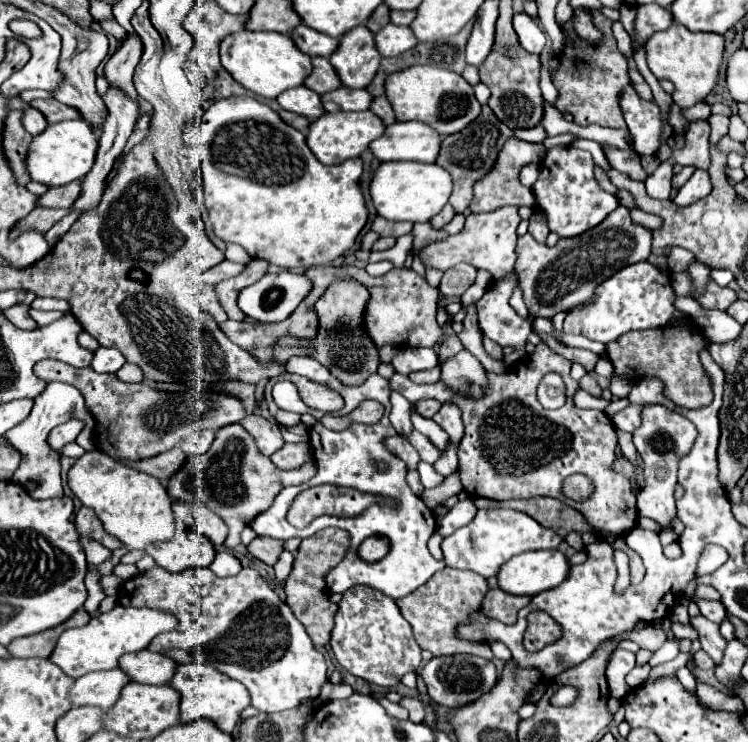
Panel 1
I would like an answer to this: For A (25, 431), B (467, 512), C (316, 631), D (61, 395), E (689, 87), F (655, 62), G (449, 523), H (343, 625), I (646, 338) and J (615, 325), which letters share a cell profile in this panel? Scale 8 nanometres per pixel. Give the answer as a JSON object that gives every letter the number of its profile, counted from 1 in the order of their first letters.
{"A":1,"B":2,"C":3,"D":1,"E":4,"F":4,"G":2,"H":5,"I":6,"J":7}

